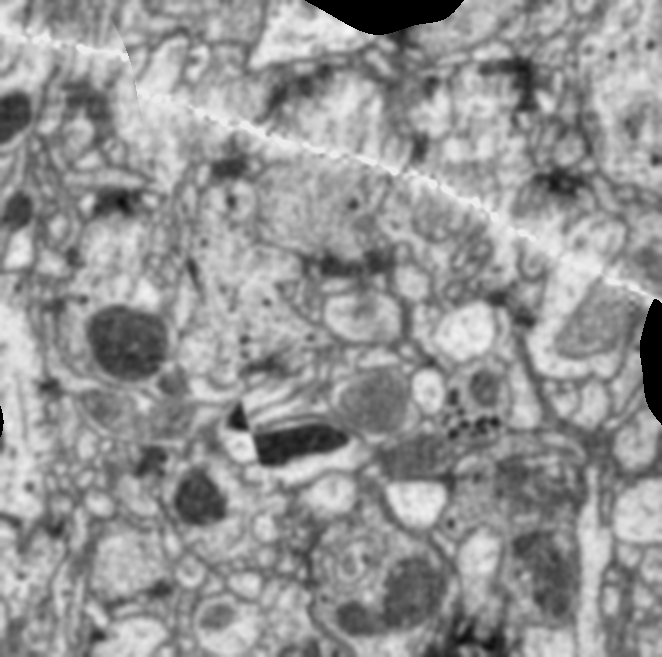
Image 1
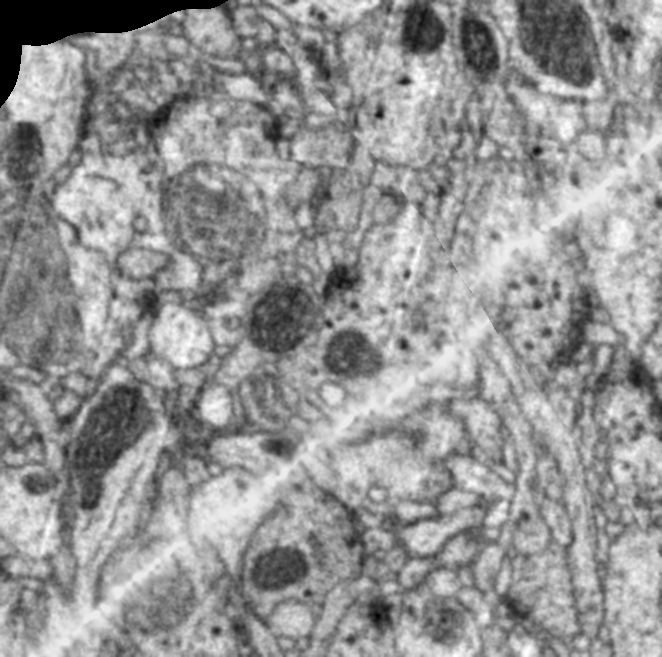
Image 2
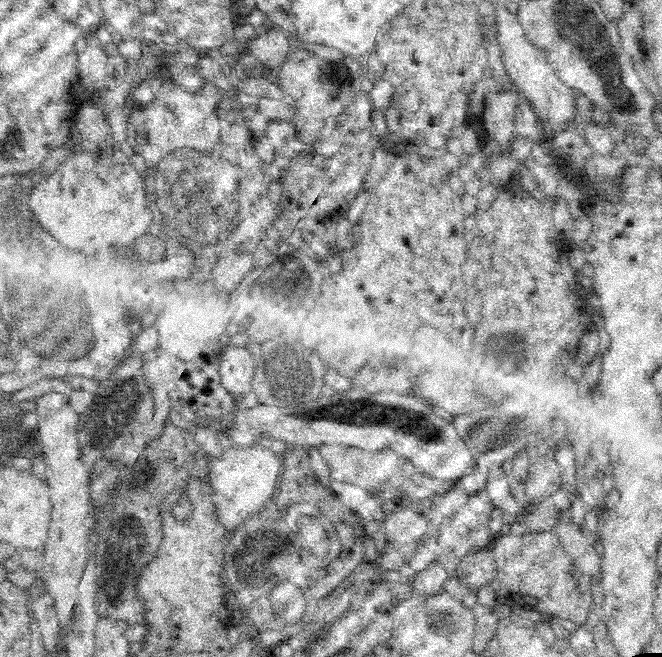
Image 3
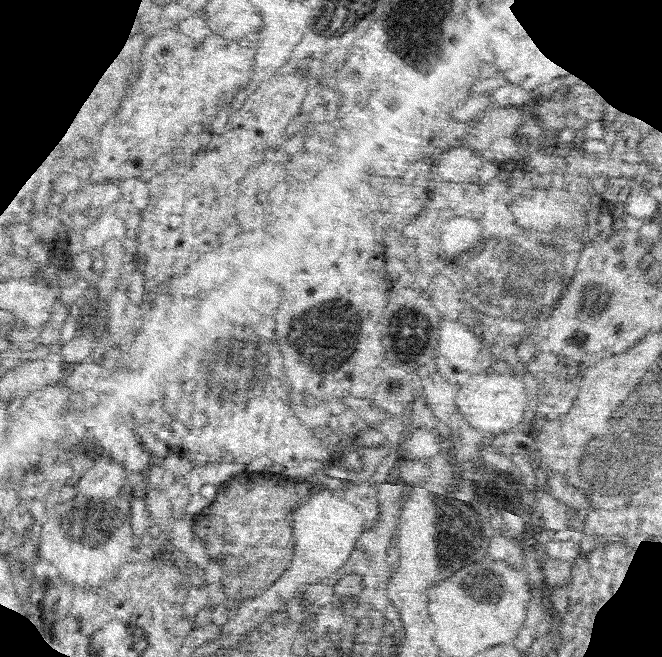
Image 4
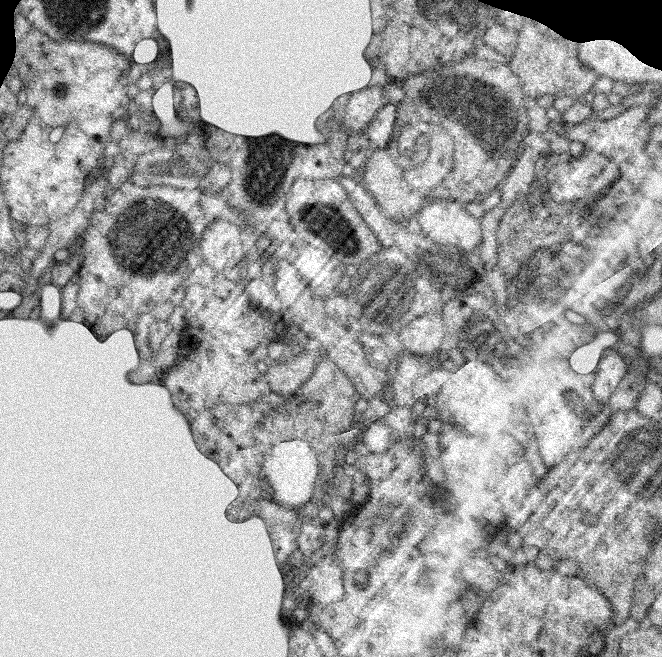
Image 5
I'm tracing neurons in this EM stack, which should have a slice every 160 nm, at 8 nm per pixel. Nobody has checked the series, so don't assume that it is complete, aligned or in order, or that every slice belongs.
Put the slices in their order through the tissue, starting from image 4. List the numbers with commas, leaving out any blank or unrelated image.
4, 2, 3, 1, 5

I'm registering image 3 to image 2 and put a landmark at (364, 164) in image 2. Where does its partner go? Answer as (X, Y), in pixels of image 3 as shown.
(359, 124)

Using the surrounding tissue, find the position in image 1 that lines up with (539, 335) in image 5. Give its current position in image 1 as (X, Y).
(503, 413)

